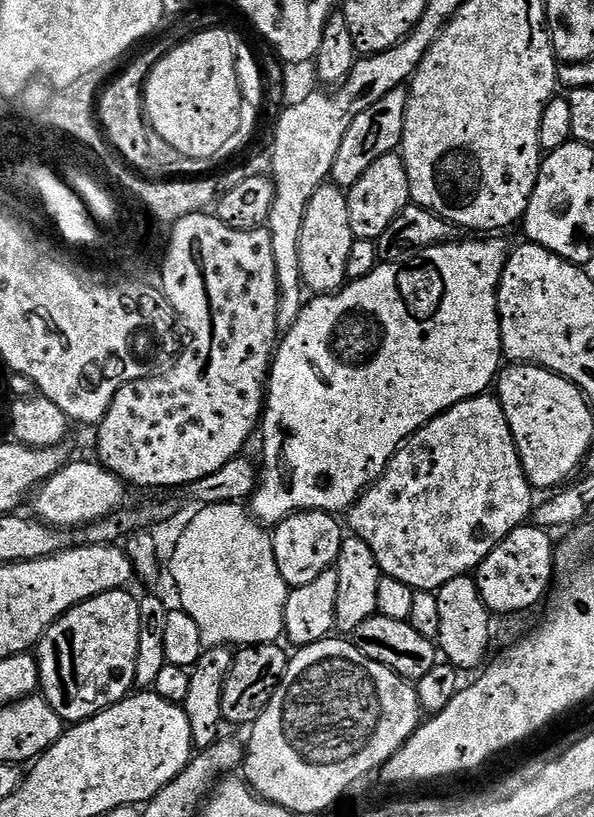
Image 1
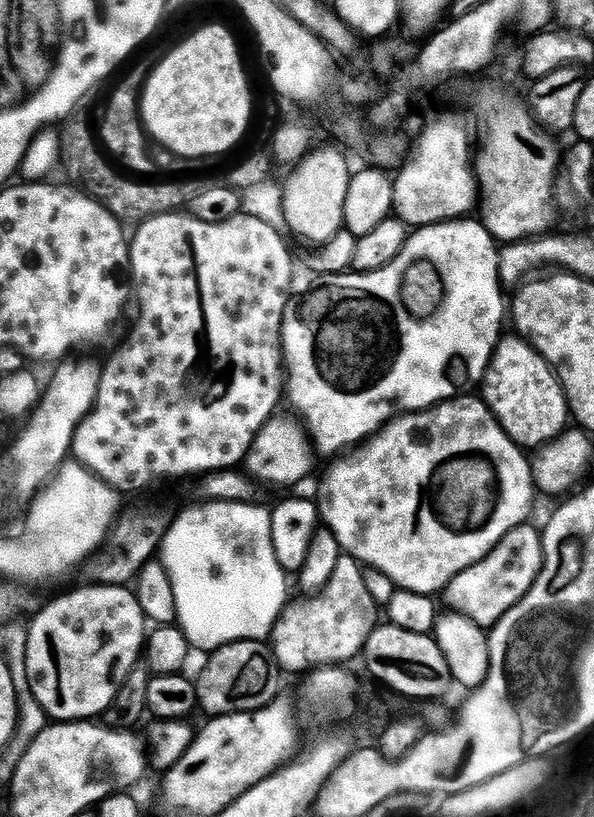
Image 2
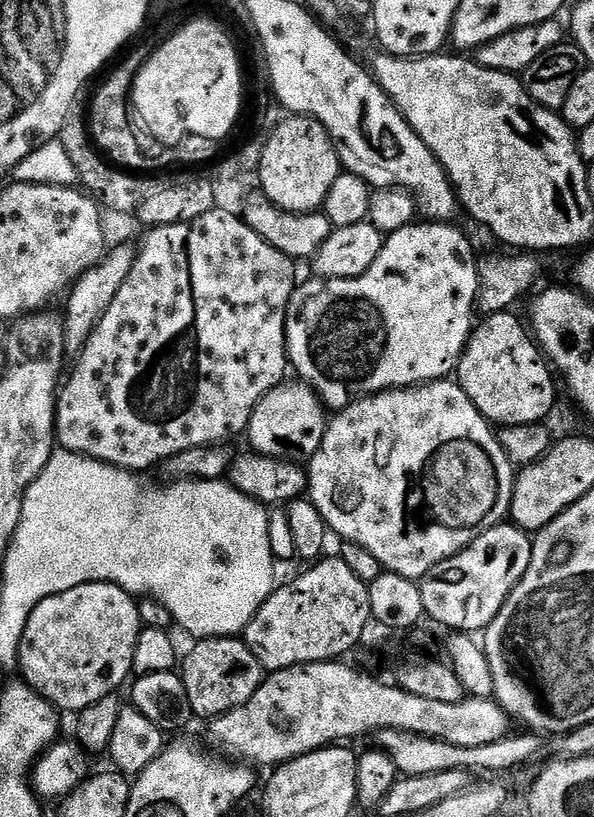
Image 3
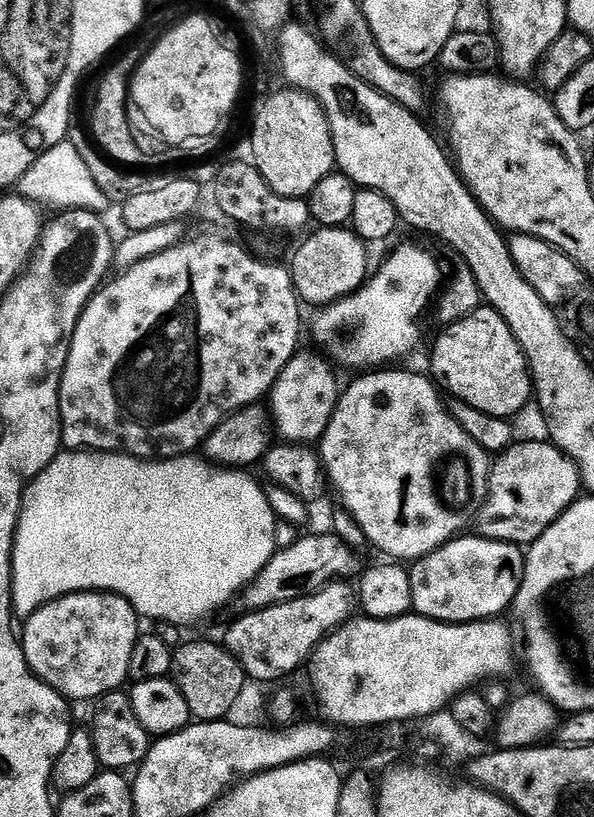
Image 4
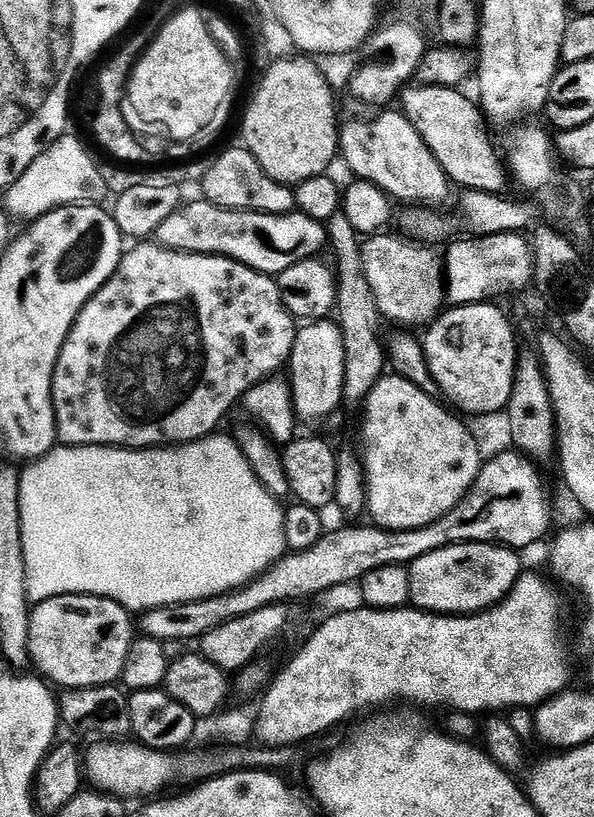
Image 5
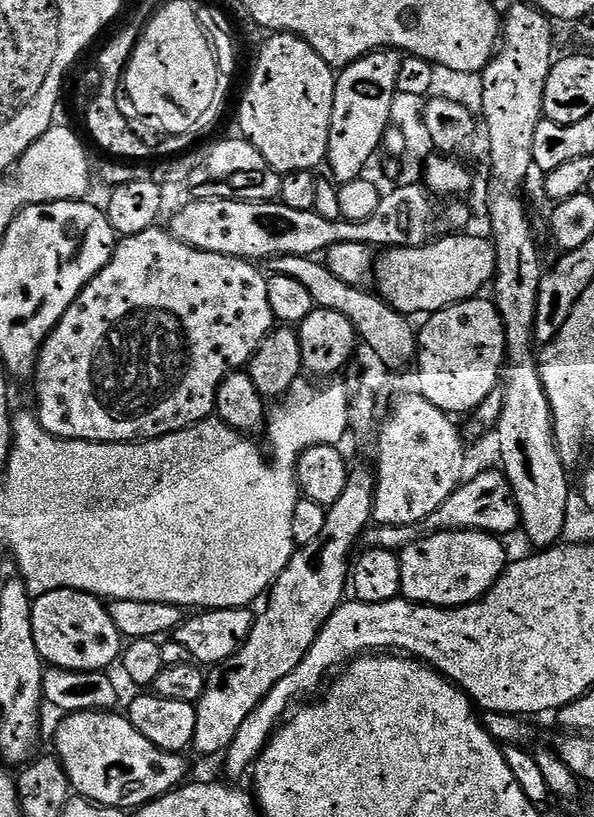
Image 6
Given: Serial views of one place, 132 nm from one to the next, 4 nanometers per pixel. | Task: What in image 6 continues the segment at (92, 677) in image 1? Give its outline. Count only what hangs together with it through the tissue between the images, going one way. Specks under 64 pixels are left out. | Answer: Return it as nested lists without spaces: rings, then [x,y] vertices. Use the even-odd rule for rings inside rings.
[[[59,588],[53,592],[47,592],[35,597],[32,601],[32,625],[34,626],[34,646],[38,646],[38,654],[44,660],[45,665],[53,669],[63,669],[65,672],[83,672],[85,674],[100,674],[103,668],[108,668],[112,663],[119,661],[122,656],[122,637],[116,629],[116,622],[111,611],[103,608],[101,601],[93,596],[91,592],[78,592],[74,588]]]

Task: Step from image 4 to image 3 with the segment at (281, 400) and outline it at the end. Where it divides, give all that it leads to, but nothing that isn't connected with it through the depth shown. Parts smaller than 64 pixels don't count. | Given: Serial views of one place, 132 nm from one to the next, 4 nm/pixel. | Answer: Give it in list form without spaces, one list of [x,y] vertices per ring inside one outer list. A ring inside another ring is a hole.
[[[282,382],[258,402],[248,423],[246,440],[250,442],[251,451],[260,456],[302,466],[312,459],[321,445],[326,427],[326,408],[309,384],[288,383]]]

